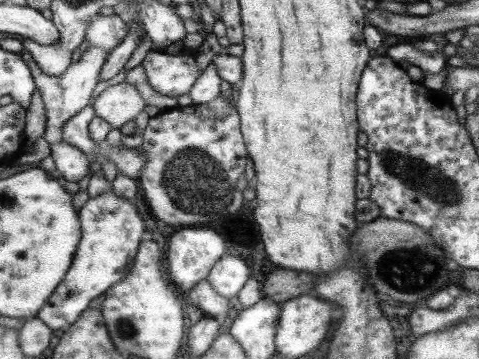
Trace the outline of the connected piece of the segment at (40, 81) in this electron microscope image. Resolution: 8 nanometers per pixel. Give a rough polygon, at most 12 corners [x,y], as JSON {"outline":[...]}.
{"outline":[[90,46],[59,77],[20,55],[41,91],[44,138],[63,141],[63,125],[90,104],[108,52]]}

